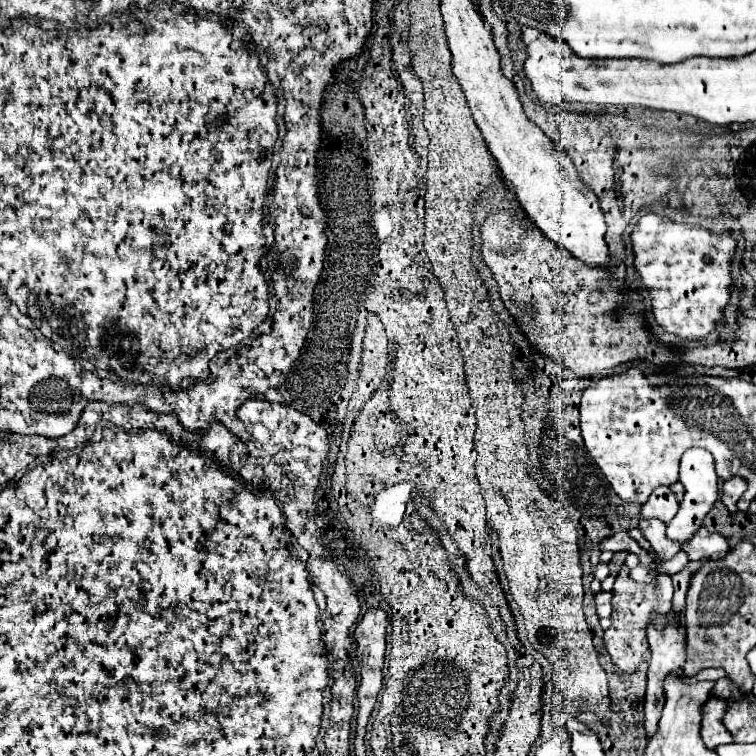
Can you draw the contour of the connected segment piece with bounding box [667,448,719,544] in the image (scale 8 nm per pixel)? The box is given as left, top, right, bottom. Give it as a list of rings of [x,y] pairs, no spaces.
[[[689,448],[683,456],[681,456],[681,466],[679,466],[679,482],[685,486],[685,498],[679,506],[679,510],[675,518],[667,524],[667,536],[679,544],[687,542],[695,530],[701,528],[703,516],[713,508],[713,504],[719,498],[719,478],[715,474],[715,460],[707,450],[695,450]]]

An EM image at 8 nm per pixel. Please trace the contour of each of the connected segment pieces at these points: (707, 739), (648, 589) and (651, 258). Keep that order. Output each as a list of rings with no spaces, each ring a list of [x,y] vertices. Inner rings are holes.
[[[711,698],[705,704],[701,736],[703,736],[703,742],[709,750],[715,750],[721,744],[731,744],[733,742],[733,736],[729,734],[729,730],[723,724],[725,710],[727,710],[727,702],[723,698]]]
[[[621,568],[615,580],[615,596],[613,596],[613,614],[611,614],[611,628],[605,630],[605,648],[611,656],[611,660],[627,674],[635,672],[641,660],[645,658],[649,644],[645,636],[645,626],[651,618],[651,612],[655,610],[657,616],[665,616],[671,610],[671,596],[673,596],[673,586],[671,586],[671,576],[657,576],[657,586],[653,588],[651,584],[637,584],[629,576],[629,568]]]
[[[645,214],[631,234],[635,268],[649,290],[655,322],[671,334],[699,340],[717,328],[731,296],[729,260],[735,254],[731,234],[713,236],[705,230],[669,222],[657,214]]]

